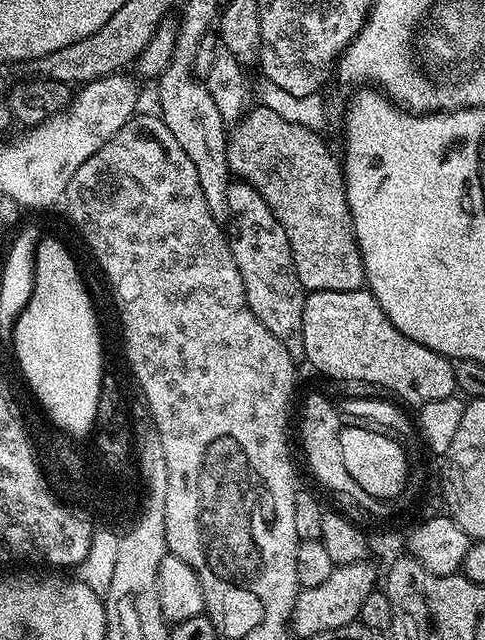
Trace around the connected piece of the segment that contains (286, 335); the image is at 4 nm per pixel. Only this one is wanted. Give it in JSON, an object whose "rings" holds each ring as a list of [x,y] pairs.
{"rings":[[[234,180],[230,184],[227,207],[227,236],[231,255],[235,259],[235,267],[239,267],[247,303],[255,319],[259,319],[259,323],[263,323],[263,327],[267,327],[267,331],[271,331],[271,335],[283,343],[290,356],[294,359],[304,358],[303,307],[307,290],[299,283],[299,275],[295,275],[291,243],[287,243],[283,223],[279,223],[271,207],[267,207],[267,199],[263,199],[263,195],[259,195],[259,191],[255,191],[255,187],[246,181]]]}

